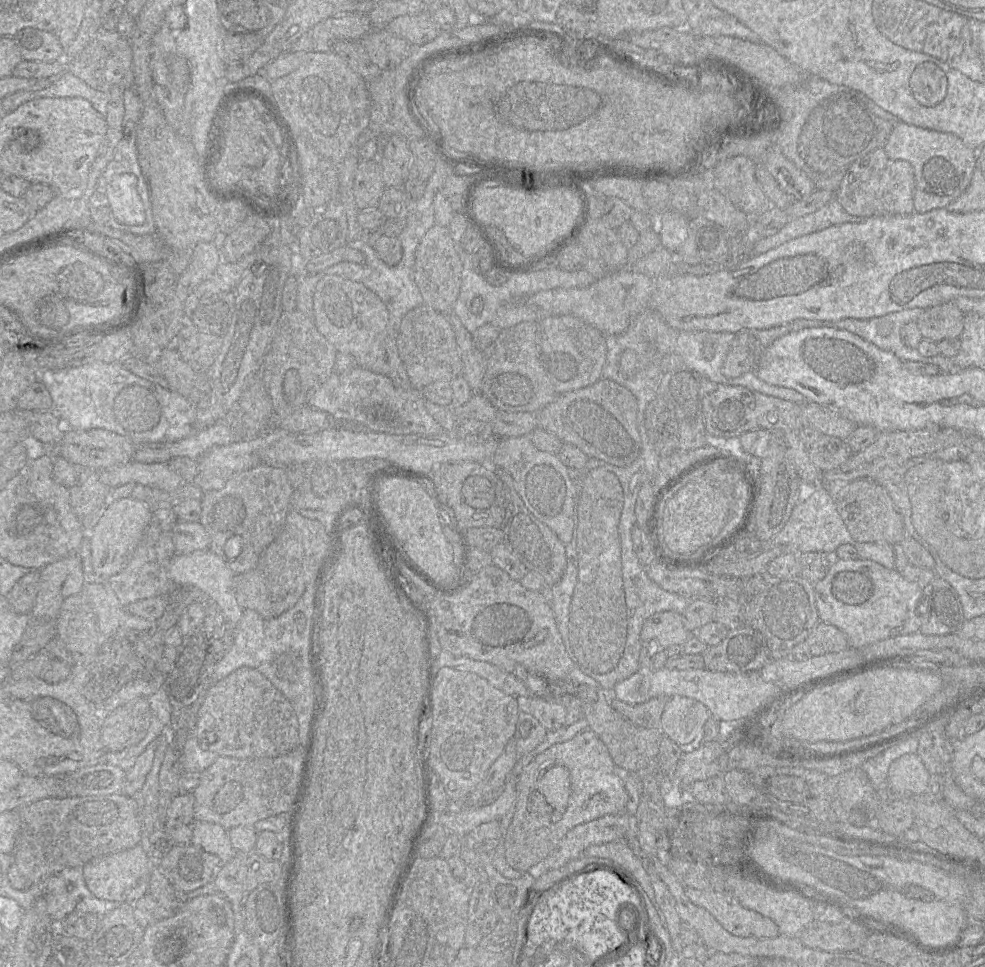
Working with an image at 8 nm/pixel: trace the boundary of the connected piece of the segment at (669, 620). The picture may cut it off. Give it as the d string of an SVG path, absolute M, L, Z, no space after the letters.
M665 611L654 614L643 624L640 638L642 642L656 641L660 647L684 645L696 632L691 632L685 625L682 614Z

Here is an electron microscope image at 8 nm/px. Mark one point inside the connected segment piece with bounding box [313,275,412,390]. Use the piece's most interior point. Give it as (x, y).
(350, 316)

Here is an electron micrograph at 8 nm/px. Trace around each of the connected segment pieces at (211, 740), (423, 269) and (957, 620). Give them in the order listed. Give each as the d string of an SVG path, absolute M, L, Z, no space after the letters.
M250 667L238 668L208 690L198 712L195 736L203 750L237 759L277 757L300 745L299 723L291 703Z
M435 224L428 230L416 249L415 282L424 304L441 313L451 313L459 296L462 282L462 263L456 252L448 227Z
M938 576L923 588L923 601L921 605L922 625L920 632L924 635L956 634L962 628L965 618L963 607L956 590L945 580Z

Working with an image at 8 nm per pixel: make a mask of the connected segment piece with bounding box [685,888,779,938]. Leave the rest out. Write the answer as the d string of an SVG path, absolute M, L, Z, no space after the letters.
M685 888L685 894L693 904L706 909L725 930L735 936L774 938L779 935L778 926L770 918L742 906L735 895L726 888L710 888L707 890Z

